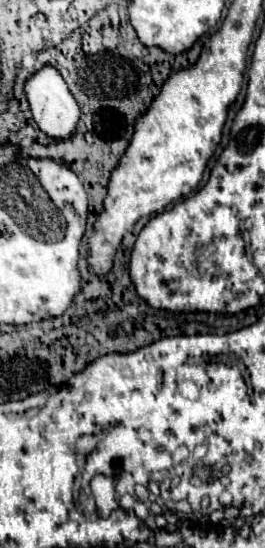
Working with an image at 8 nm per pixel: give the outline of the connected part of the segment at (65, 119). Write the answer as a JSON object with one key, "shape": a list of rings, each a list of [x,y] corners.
{"shape":[[[44,65],[36,73],[32,73],[24,83],[24,91],[26,91],[28,103],[30,103],[30,111],[32,111],[34,121],[38,123],[38,127],[48,137],[66,139],[66,137],[74,135],[78,119],[80,119],[80,109],[78,109],[78,103],[76,103],[74,95],[70,93],[64,77],[60,75],[60,71],[56,67]]]}

